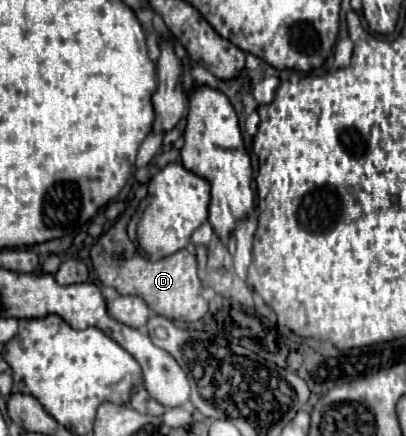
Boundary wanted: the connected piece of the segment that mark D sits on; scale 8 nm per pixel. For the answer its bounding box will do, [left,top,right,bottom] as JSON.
[90,217,208,321]

